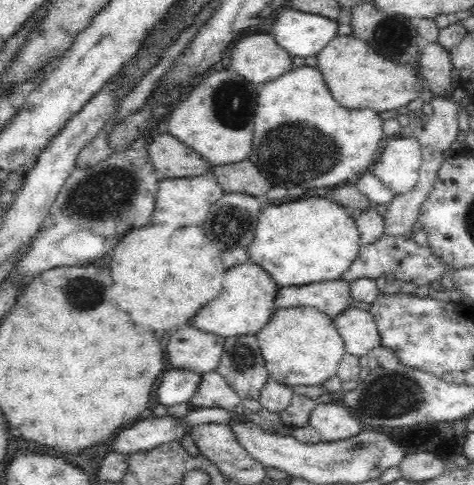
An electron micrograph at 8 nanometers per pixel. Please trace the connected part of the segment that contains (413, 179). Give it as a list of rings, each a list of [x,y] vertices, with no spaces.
[[[415,135],[412,138],[395,136],[392,139],[387,139],[382,147],[381,154],[370,167],[370,172],[387,189],[391,189],[394,195],[409,192],[419,181],[419,170],[422,164],[421,144]]]

